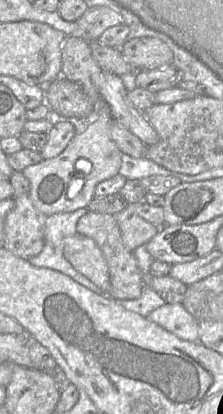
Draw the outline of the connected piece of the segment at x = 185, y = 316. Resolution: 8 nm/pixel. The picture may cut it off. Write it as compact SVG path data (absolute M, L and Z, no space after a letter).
M166 303L152 311L147 317L182 340L199 341L198 322L182 303Z

